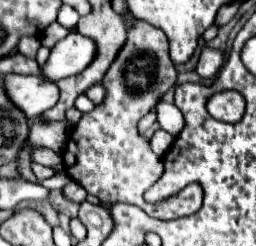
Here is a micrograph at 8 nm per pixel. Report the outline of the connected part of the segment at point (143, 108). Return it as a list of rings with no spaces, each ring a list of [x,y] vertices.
[[[136,22],[136,26],[132,30],[128,30],[128,40],[126,40],[124,48],[120,50],[120,54],[116,56],[116,60],[112,62],[110,70],[106,72],[102,84],[106,86],[104,102],[100,106],[96,106],[92,112],[82,114],[80,122],[74,126],[74,130],[70,134],[70,142],[68,142],[66,152],[64,152],[64,166],[66,166],[66,172],[70,174],[70,178],[74,178],[78,184],[82,184],[86,188],[88,194],[98,196],[100,202],[108,204],[108,206],[114,202],[136,204],[148,216],[160,218],[160,220],[172,220],[172,218],[194,214],[202,206],[203,201],[203,190],[196,183],[189,184],[177,194],[177,197],[172,197],[171,204],[170,202],[150,204],[144,200],[144,192],[154,184],[154,180],[158,180],[162,176],[164,168],[162,168],[162,158],[158,158],[150,150],[148,140],[144,140],[138,134],[136,124],[144,114],[148,114],[156,106],[160,96],[176,84],[176,68],[174,68],[170,54],[168,54],[166,34],[160,28],[152,28],[146,22]]]

